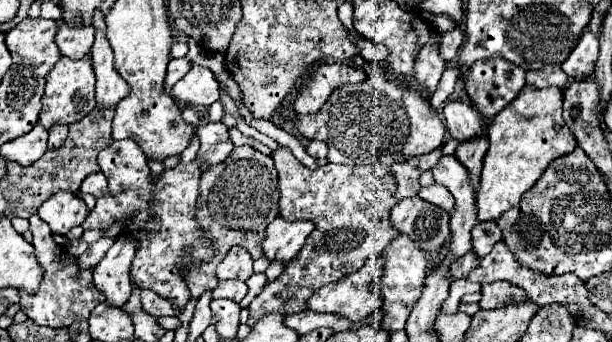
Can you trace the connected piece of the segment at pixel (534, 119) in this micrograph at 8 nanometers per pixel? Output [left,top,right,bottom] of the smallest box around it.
[476,87,576,221]

